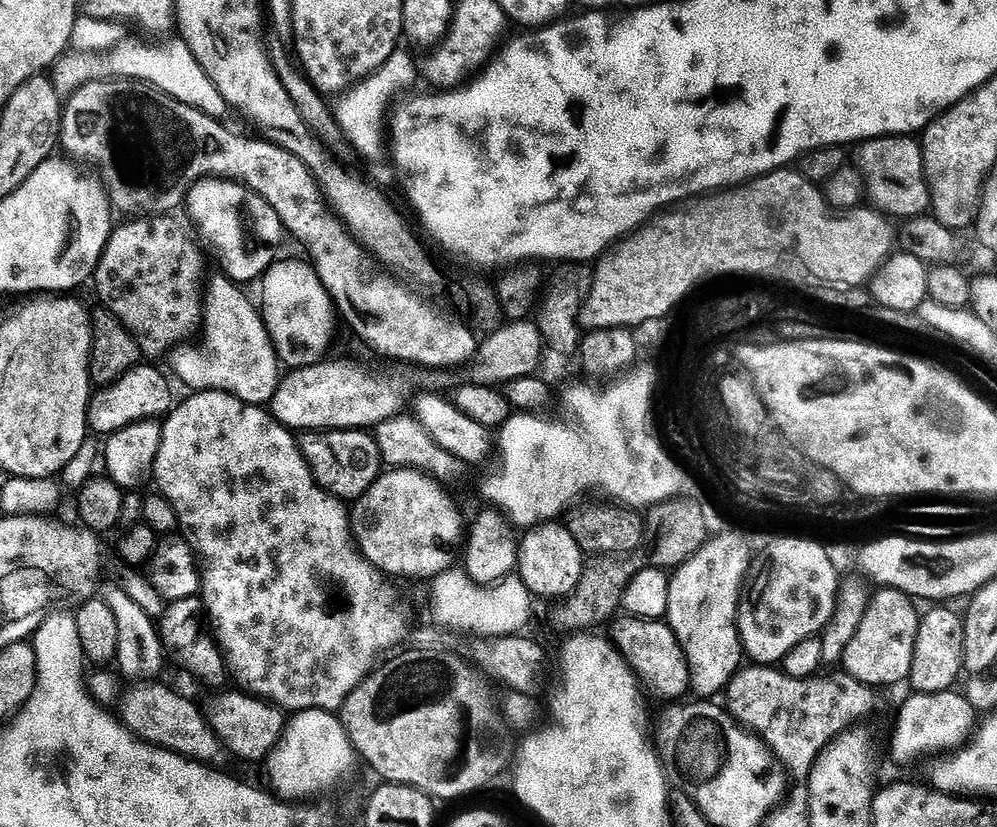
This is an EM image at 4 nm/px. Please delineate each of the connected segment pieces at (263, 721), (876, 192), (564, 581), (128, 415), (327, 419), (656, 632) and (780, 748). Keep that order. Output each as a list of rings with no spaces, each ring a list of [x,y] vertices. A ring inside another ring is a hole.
[[[243,690],[236,692],[221,691],[206,706],[206,717],[209,727],[219,743],[229,748],[240,760],[267,761],[270,753],[276,749],[276,743],[282,738],[286,716],[281,709],[266,700],[249,696]],[[221,695],[221,696],[220,696]]]
[[[911,135],[879,136],[863,141],[855,152],[855,167],[860,169],[867,199],[872,199],[870,204],[875,211],[889,218],[897,216],[900,222],[907,222],[925,215],[931,209],[932,195],[924,169],[924,149],[919,139]]]
[[[563,523],[538,524],[523,533],[519,541],[518,573],[533,597],[559,602],[578,586],[586,567],[586,553],[574,542],[574,534]]]
[[[147,363],[132,368],[125,376],[118,378],[113,384],[101,387],[93,395],[88,404],[88,426],[95,435],[97,432],[101,438],[107,438],[139,420],[164,418],[172,411],[174,399],[172,400],[172,388],[168,385],[167,378]]]
[[[508,322],[505,325],[505,328],[490,333],[485,340],[483,337],[477,343],[471,360],[455,369],[454,375],[446,368],[417,367],[415,371],[404,370],[401,376],[379,376],[376,372],[367,372],[360,364],[331,358],[305,368],[293,368],[281,379],[271,400],[270,411],[279,424],[297,433],[319,433],[321,430],[337,428],[372,430],[384,420],[401,415],[404,396],[410,395],[416,384],[421,388],[421,393],[444,394],[447,388],[455,389],[458,381],[460,384],[494,388],[535,377],[539,373],[540,359],[546,355],[544,340],[538,328],[532,322]]]
[[[623,618],[615,621],[616,629],[610,632],[610,639],[617,651],[624,657],[625,662],[632,668],[636,679],[649,693],[653,692],[656,696],[668,700],[664,702],[680,702],[685,699],[684,695],[689,695],[692,679],[690,670],[686,662],[686,654],[670,626],[664,620],[637,620],[635,618]]]
[[[769,665],[740,669],[726,689],[726,710],[741,725],[760,736],[781,765],[807,779],[823,749],[843,731],[863,721],[874,708],[875,691],[848,673],[796,678]]]

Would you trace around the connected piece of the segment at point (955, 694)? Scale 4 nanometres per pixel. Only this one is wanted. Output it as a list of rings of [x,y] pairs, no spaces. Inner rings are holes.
[[[959,691],[912,694],[909,697],[900,708],[900,717],[896,720],[896,733],[892,736],[892,756],[898,763],[912,764],[923,756],[932,756],[935,752],[946,751],[947,748],[959,749],[973,735],[978,724],[978,713]]]

